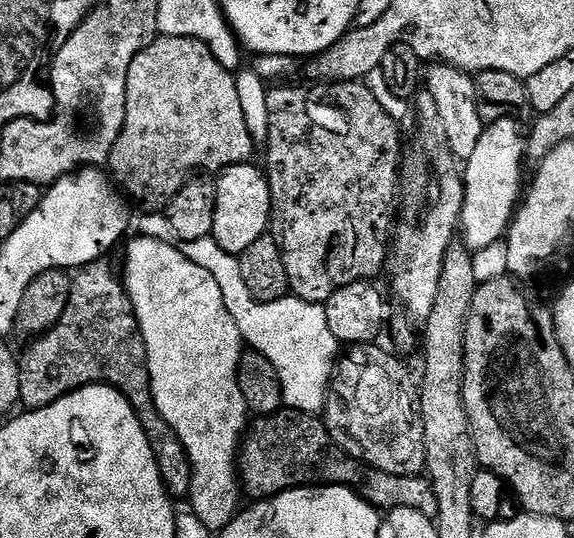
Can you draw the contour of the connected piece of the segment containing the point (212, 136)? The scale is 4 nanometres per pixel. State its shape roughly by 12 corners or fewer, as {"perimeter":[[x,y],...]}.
{"perimeter":[[157,37],[128,70],[107,170],[167,208],[253,158],[233,72]]}

